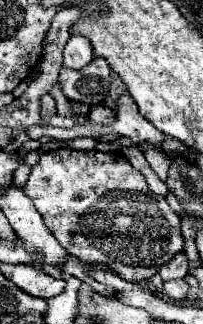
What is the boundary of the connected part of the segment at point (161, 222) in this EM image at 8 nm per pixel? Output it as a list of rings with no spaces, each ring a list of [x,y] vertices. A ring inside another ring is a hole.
[[[66,149],[70,153],[66,153],[66,157],[60,155],[60,151],[46,151],[40,155],[40,161],[32,167],[30,171],[30,177],[28,177],[28,183],[26,183],[26,195],[32,199],[34,207],[38,209],[38,213],[42,215],[48,231],[58,239],[58,243],[74,257],[78,257],[80,261],[84,263],[106,263],[110,265],[112,269],[118,271],[118,275],[126,281],[142,281],[142,279],[150,279],[154,273],[158,273],[158,269],[168,263],[174,255],[178,255],[182,249],[184,249],[184,243],[182,243],[182,233],[180,233],[180,217],[170,209],[170,205],[166,203],[166,199],[162,195],[154,195],[150,189],[148,189],[148,183],[144,179],[142,173],[138,173],[126,159],[122,157],[116,157],[112,153],[102,153],[102,151],[90,151],[90,153],[80,153],[80,151],[74,151],[74,149]]]

